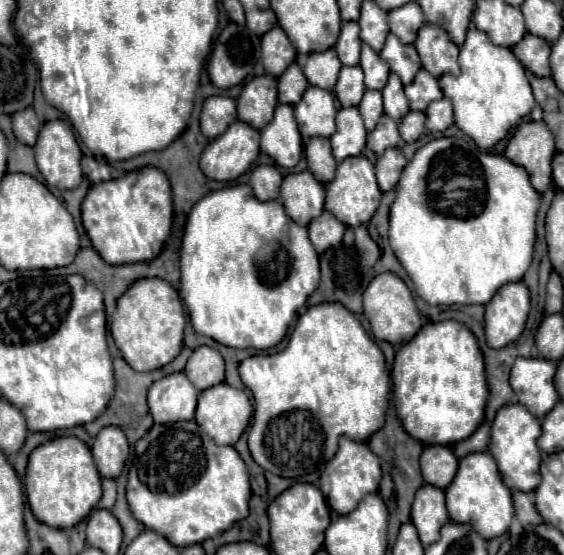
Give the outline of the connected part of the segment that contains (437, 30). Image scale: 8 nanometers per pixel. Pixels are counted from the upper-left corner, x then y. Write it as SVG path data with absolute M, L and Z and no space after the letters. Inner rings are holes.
M425 23L419 29L415 49L421 57L423 69L431 71L431 75L435 77L441 77L445 73L459 75L459 65L457 65L459 47L449 39L449 35L441 27Z

